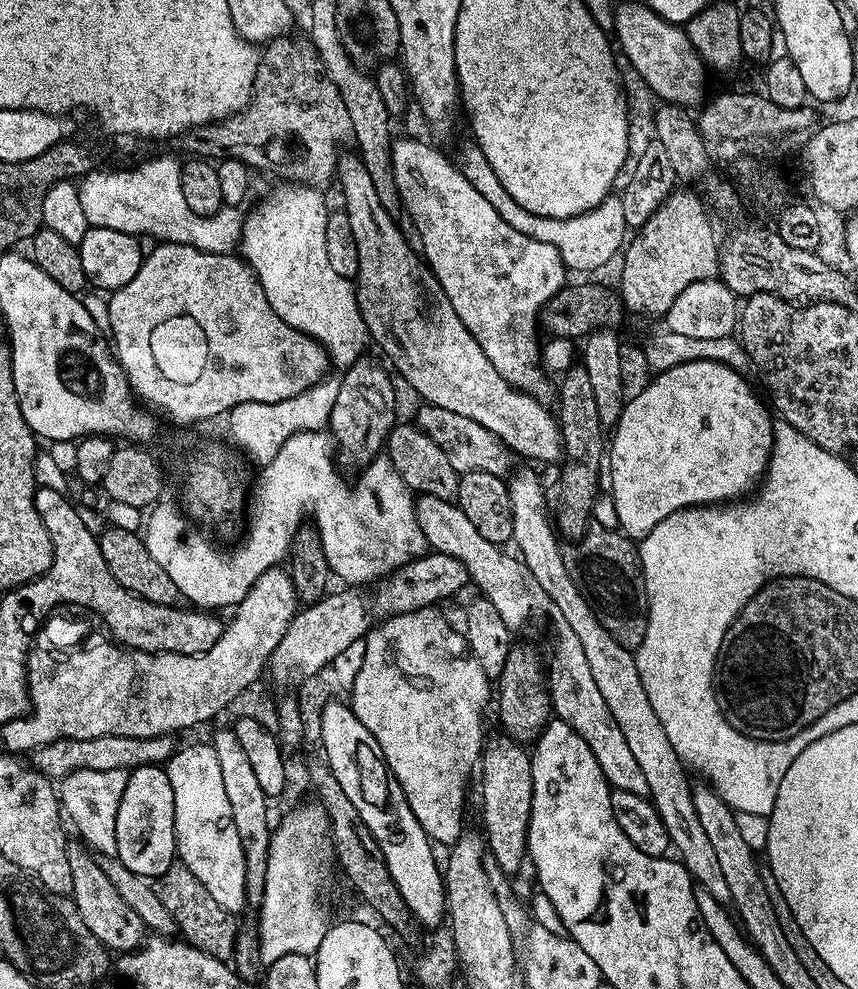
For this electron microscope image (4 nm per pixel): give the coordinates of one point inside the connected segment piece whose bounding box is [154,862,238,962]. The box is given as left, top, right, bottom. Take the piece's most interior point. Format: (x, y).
(200, 921)

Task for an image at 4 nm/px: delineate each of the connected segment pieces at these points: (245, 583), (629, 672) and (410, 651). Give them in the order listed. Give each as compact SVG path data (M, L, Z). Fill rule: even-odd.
M327 431L294 434L282 446L282 450L274 454L272 461L259 469L260 477L252 488L252 504L250 500L246 508L248 533L245 534L244 541L237 546L233 556L219 552L202 533L188 532L189 521L185 513L177 505L176 509L174 505L164 504L165 502L157 503L147 513L146 523L142 528L146 550L150 550L150 555L157 560L158 566L162 566L166 574L170 574L174 586L178 586L181 597L189 605L203 606L208 610L220 610L216 608L224 608L227 604L229 606L240 604L242 598L246 598L250 586L254 586L254 582L262 578L262 574L266 574L268 568L277 567L283 556L285 559L289 555L292 536L302 526L300 515L303 512L312 516L311 523L320 534L322 550L326 554L331 575L341 576L348 583L345 585L364 586L360 584L368 584L379 576L387 577L402 565L425 555L424 535L416 521L414 493L406 486L406 482L402 482L391 460L374 459L361 471L364 473L357 478L356 488L352 489L344 485L344 480L336 473L336 468L338 469L338 464L334 459L334 441Z
M524 468L517 476L509 475L507 482L510 510L514 510L511 543L516 544L515 551L519 559L524 561L530 574L538 578L538 586L542 586L551 607L560 611L559 619L566 621L570 630L578 634L578 642L582 642L582 651L586 653L594 682L598 690L602 690L602 698L606 698L606 706L610 706L614 722L618 722L622 738L626 738L634 759L638 766L642 766L642 774L646 774L648 796L666 826L668 843L674 852L676 848L675 855L699 887L705 888L718 903L727 905L730 901L730 886L726 886L726 874L722 874L718 854L714 854L714 846L710 843L710 838L706 838L706 830L702 830L702 822L698 820L698 810L694 810L693 785L688 784L689 773L677 756L658 714L654 714L650 698L646 698L633 649L619 644L614 634L610 634L610 630L602 626L591 600L582 591L570 568L568 572L568 564L560 553L559 542L556 541L558 532L550 515L550 504L548 508L544 488L540 485L535 470Z
M427 606L417 608L415 612L392 614L389 615L389 620L382 621L377 628L375 625L369 631L364 640L366 658L362 658L362 666L358 670L354 682L350 685L350 692L352 692L350 707L352 713L358 718L358 722L362 722L362 726L366 726L366 730L370 730L370 734L374 734L374 738L378 738L378 746L382 750L384 761L388 764L389 773L395 776L397 782L402 786L402 790L406 794L406 802L410 802L410 810L414 810L414 818L418 818L422 830L426 830L428 839L437 845L445 844L445 846L451 846L456 843L456 840L462 835L462 831L465 829L463 828L464 783L468 780L468 770L471 766L473 769L473 766L479 761L486 739L486 731L484 732L484 703L488 700L490 677L481 670L480 660L472 656L472 652L468 648L465 633L460 630L455 632L448 625L447 618L442 613L436 611L440 610L432 606Z

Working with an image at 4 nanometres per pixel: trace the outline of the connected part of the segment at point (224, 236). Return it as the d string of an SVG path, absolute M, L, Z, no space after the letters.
M149 159L147 163L140 162L135 166L124 166L119 170L112 170L116 172L100 172L101 170L93 170L88 173L79 181L78 187L80 189L80 201L82 202L82 210L86 210L86 218L89 225L94 228L109 228L110 230L122 230L126 234L137 238L145 238L144 236L153 236L153 241L163 242L165 244L185 244L186 246L194 246L203 252L222 252L225 254L232 254L237 251L236 244L240 240L239 251L242 253L243 259L256 273L258 282L262 286L262 290L266 294L266 302L270 302L270 306L276 314L287 325L294 326L295 329L308 336L314 337L319 344L327 350L333 365L341 364L347 366L354 363L356 360L361 359L364 348L364 343L369 343L370 337L368 335L368 327L362 318L361 311L358 310L358 302L356 301L356 289L353 281L346 277L340 277L334 272L333 267L330 266L329 259L326 258L326 222L328 221L328 213L330 211L329 205L324 205L324 192L318 188L310 188L307 184L300 184L297 182L284 182L281 183L281 188L276 188L248 217L244 220L244 233L242 233L242 216L241 209L235 205L225 205L215 212L213 215L200 216L194 210L190 210L190 206L186 206L186 198L182 195L182 182L179 180L181 161L177 160L152 160Z

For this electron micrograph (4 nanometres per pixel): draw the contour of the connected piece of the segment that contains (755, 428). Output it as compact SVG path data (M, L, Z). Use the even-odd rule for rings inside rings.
M691 360L682 362L673 368L667 368L664 372L656 372L653 380L637 394L636 397L629 399L625 403L620 420L614 426L613 434L610 436L610 447L606 452L606 468L612 471L612 488L610 494L614 498L614 510L618 510L619 531L633 541L639 542L645 536L666 518L675 512L681 512L683 508L693 506L716 506L721 502L732 502L743 494L747 488L755 489L758 481L768 471L768 459L772 456L772 445L774 443L774 416L770 411L769 405L759 400L752 393L752 388L748 385L748 376L743 372L737 372L736 369L726 366L722 362L714 360Z

